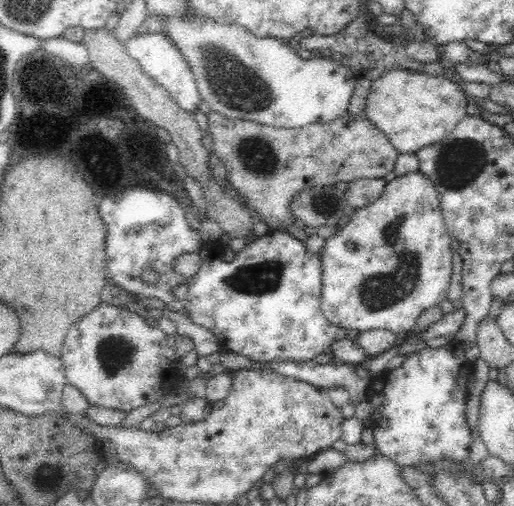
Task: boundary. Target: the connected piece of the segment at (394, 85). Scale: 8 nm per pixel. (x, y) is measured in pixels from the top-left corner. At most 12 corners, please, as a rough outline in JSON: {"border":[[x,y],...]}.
{"border":[[392,69],[364,114],[398,154],[440,142],[467,114],[461,82]]}

